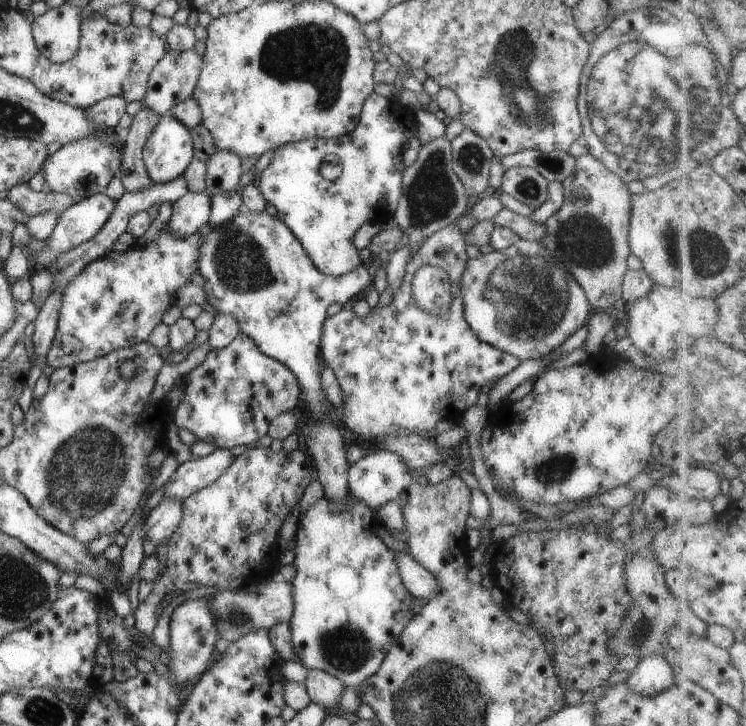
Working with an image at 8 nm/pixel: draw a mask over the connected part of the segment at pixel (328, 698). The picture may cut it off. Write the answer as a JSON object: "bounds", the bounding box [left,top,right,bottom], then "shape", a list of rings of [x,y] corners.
{"bounds":[306,669,345,710],"shape":[[[308,669],[306,689],[311,701],[323,708],[333,710],[345,688],[334,676],[319,669]]]}

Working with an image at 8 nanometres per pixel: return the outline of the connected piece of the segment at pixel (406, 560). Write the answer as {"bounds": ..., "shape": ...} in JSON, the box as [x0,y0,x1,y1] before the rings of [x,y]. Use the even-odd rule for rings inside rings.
{"bounds":[395,552,437,600],"shape":[[[396,552],[395,564],[398,568],[402,585],[405,586],[408,593],[417,598],[429,600],[437,593],[437,585],[432,574],[417,564],[406,552]]]}

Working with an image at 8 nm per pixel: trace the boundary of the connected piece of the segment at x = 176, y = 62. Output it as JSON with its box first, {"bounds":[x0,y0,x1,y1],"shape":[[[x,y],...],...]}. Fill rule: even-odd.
{"bounds":[140,49,203,117],"shape":[[[193,49],[185,52],[170,50],[155,66],[149,75],[148,89],[140,105],[158,117],[168,113],[170,108],[192,97],[203,68],[202,57]]]}

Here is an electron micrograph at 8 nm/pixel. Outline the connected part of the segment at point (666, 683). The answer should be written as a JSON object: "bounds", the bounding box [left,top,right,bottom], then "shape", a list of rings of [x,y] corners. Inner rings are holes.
{"bounds":[628,656,676,696],"shape":[[[650,656],[630,672],[628,689],[638,695],[653,696],[676,682],[669,656]]]}

